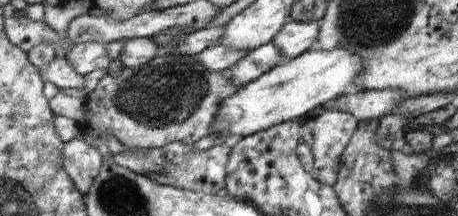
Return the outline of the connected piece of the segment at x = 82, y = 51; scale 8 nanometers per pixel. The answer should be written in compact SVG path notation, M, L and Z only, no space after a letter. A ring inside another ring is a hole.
M79 43L74 45L68 53L67 60L75 66L80 75L88 75L96 69L108 69L110 59L104 43Z

